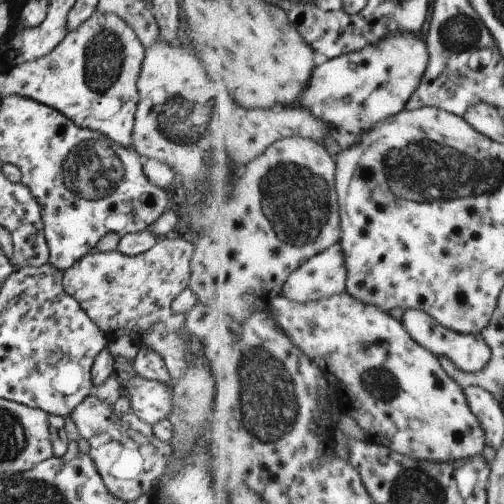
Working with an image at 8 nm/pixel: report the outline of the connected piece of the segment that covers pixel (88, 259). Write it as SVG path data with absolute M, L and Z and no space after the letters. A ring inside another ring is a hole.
M166 236L158 238L148 252L138 256L128 256L118 250L94 250L67 268L62 278L64 290L78 301L109 342L128 336L140 347L148 346L160 354L169 370L172 387L189 366L194 349L182 336L182 330L189 327L191 313L172 314L171 304L180 292L189 288L195 246L182 237Z

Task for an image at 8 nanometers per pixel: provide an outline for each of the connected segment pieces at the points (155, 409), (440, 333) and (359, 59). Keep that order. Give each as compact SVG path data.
M136 375L123 384L127 395L128 409L149 425L168 418L172 410L173 388L155 379Z
M410 309L407 310L402 319L407 326L408 332L426 348L429 348L438 357L450 358L451 364L458 366L460 370L468 373L477 373L484 370L492 362L493 350L483 334L462 334L456 330L440 324L434 316L428 314L425 310Z
M422 32L392 34L379 45L345 53L318 66L297 106L334 126L332 136L322 140L332 156L352 150L381 122L406 110L430 66L428 40L422 36Z

